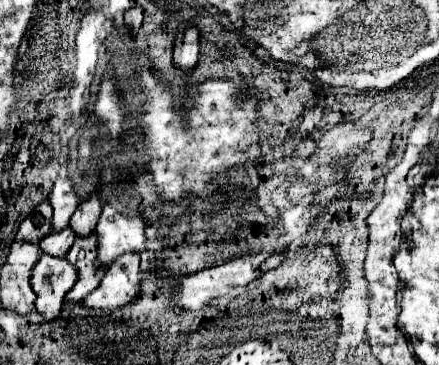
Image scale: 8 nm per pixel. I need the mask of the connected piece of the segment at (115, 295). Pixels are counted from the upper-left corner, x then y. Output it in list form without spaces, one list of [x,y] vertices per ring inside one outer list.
[[[124,253],[106,271],[100,285],[82,301],[86,307],[116,309],[130,303],[140,289],[140,253]]]

